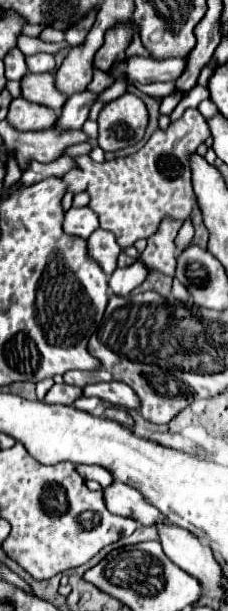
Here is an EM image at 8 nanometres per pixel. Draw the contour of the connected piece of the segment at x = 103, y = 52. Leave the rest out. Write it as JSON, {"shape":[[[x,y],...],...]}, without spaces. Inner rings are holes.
{"shape":[[[121,24],[117,30],[109,30],[109,34],[105,34],[103,46],[95,54],[93,66],[97,66],[97,70],[101,70],[101,72],[111,72],[115,62],[127,58],[125,48],[129,46],[131,34],[133,34],[133,30],[129,24]]]}

